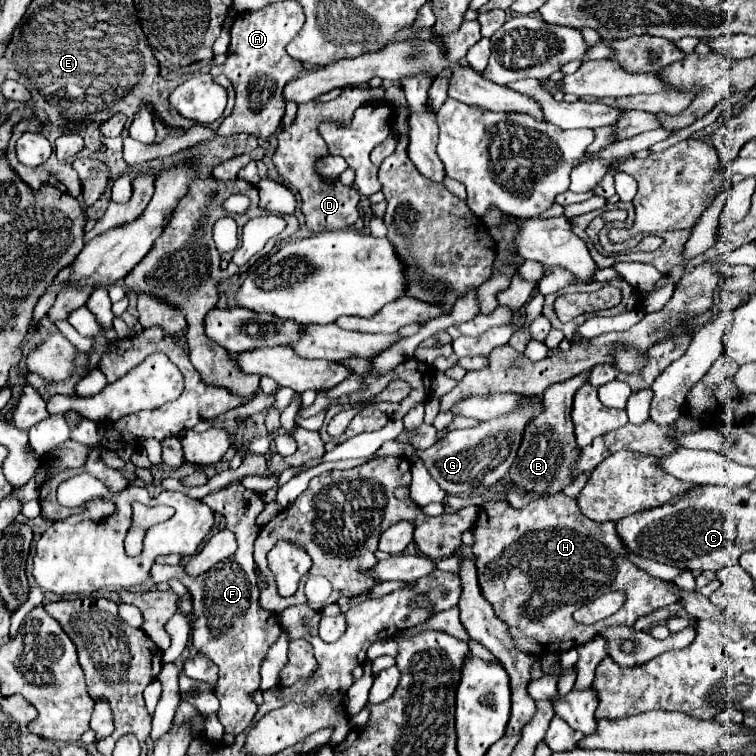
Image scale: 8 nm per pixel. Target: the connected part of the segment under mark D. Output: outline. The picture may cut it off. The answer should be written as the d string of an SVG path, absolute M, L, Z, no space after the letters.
M342 88L342 94L336 100L322 102L322 104L314 104L314 102L298 104L294 122L276 134L278 148L272 156L272 160L274 160L280 176L300 192L302 212L306 216L306 228L310 232L350 228L358 220L358 202L360 202L360 194L356 188L344 186L338 180L334 184L326 184L326 180L322 180L316 174L316 168L314 168L316 160L328 154L328 146L322 140L322 136L318 134L318 124L324 120L348 122L356 108L380 98L376 92L378 90L372 90L372 88Z

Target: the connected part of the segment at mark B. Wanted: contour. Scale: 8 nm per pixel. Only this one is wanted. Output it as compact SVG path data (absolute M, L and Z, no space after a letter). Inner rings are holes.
M574 376L574 380L566 380L562 384L552 384L546 392L544 392L544 402L546 402L546 410L528 424L526 432L524 432L524 440L522 446L518 450L518 456L512 464L510 470L510 480L520 488L520 490L536 490L542 494L556 494L562 492L574 478L570 476L570 472L566 472L566 468L570 468L570 464L574 464L574 460L578 460L578 452L580 448L576 446L574 440L574 426L572 426L572 400L574 394L578 392L578 388L586 382L586 376Z

